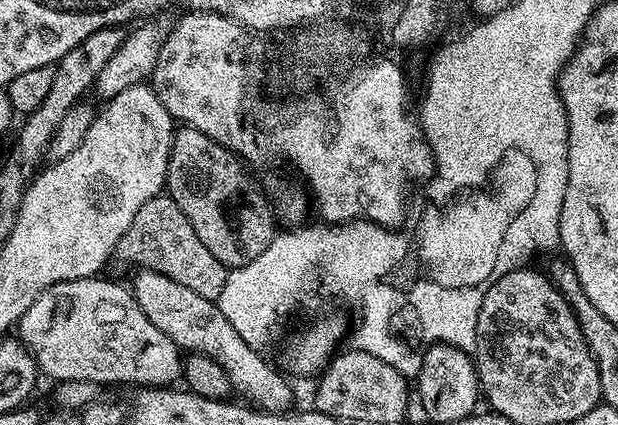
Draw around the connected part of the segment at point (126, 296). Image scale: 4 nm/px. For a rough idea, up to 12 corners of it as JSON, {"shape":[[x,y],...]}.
{"shape":[[105,276],[61,281],[17,336],[55,382],[168,387],[178,345]]}

